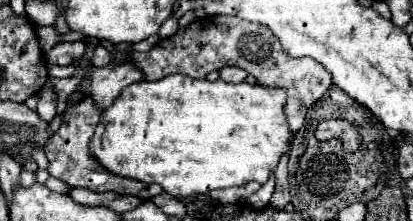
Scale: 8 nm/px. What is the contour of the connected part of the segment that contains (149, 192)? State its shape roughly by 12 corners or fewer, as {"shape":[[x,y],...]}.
{"shape":[[68,107],[44,151],[48,173],[70,187],[150,199],[160,185],[124,179],[92,159],[100,109]]}

